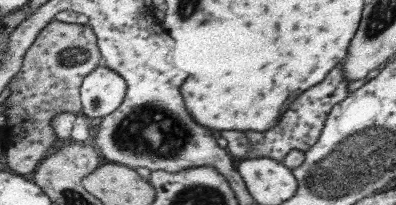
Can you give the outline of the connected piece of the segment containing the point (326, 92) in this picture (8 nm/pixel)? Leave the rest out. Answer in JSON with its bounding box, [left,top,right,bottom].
[245,66,352,162]

